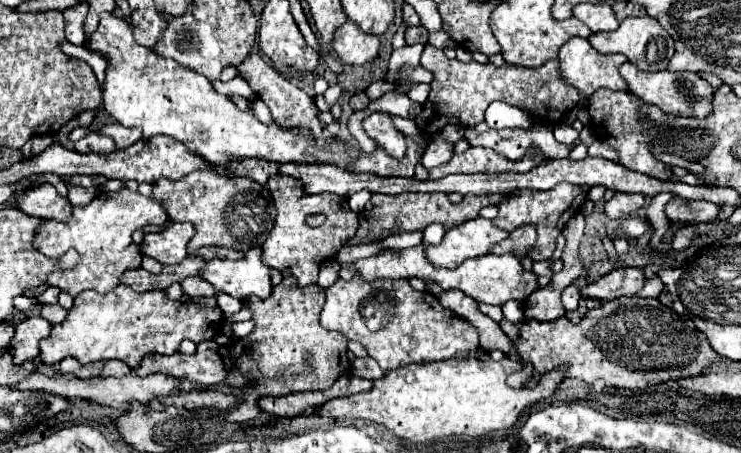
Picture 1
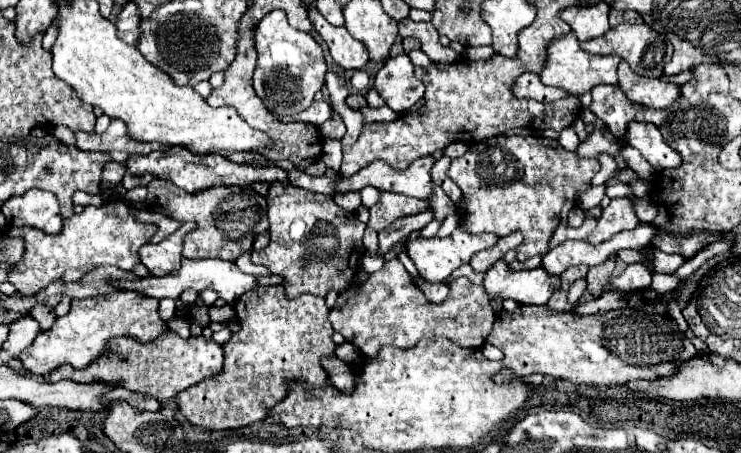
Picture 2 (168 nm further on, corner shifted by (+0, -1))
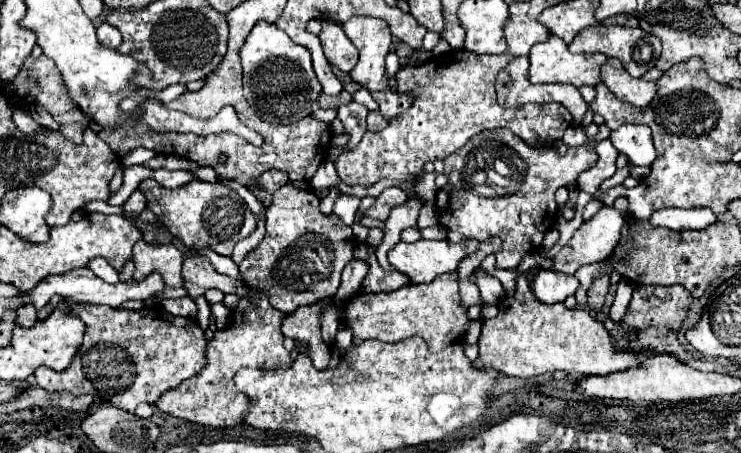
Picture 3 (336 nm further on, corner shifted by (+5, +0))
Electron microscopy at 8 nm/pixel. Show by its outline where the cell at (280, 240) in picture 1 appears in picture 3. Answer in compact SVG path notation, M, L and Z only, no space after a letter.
M286 183L272 197L266 211L266 237L238 265L244 283L266 289L272 307L284 313L332 299L340 287L340 273L354 255L352 229L338 215L324 215L320 211L316 191L300 191L292 183Z

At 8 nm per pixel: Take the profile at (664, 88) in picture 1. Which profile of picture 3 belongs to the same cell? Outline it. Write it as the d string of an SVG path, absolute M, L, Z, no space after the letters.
M608 59L602 65L602 83L614 91L614 95L636 107L646 107L656 97L656 85L652 81L634 79L628 75L624 65L618 59Z

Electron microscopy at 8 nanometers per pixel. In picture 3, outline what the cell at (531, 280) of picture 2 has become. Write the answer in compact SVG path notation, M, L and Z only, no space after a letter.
M540 269L530 281L530 289L542 303L560 303L568 295L574 295L578 289L578 279L552 269Z

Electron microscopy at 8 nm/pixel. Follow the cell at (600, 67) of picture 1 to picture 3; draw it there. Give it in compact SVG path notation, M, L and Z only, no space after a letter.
M550 35L546 41L536 43L530 51L530 71L528 71L528 79L532 83L570 83L574 87L582 87L582 85L598 85L600 83L600 67L604 65L608 57L602 53L594 53L594 55L574 55L568 51L568 45L556 37Z

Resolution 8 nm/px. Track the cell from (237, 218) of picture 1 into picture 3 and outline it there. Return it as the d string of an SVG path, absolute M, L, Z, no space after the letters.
M146 179L140 185L140 191L148 199L148 209L154 211L168 231L178 237L186 247L204 249L212 247L218 255L232 255L234 245L256 231L256 215L246 207L236 191L222 183L192 181L176 189L160 187L156 181Z

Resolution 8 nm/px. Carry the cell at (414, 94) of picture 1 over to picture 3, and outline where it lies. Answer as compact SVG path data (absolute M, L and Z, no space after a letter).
M370 111L370 113L368 113L368 129L372 129L372 131L380 131L380 129L384 129L388 123L390 123L390 119L380 117L378 111Z

